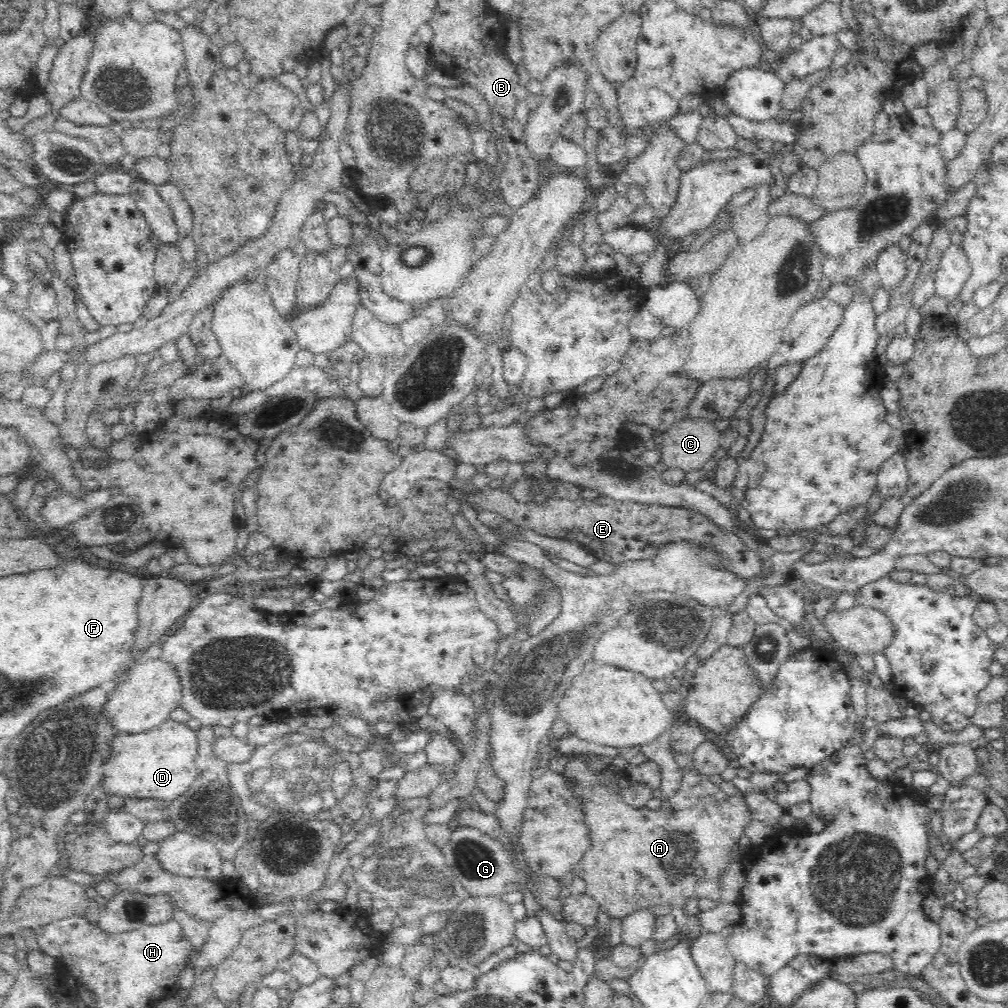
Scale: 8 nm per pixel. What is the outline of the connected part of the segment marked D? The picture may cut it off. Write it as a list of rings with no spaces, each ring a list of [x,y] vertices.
[[[171,717],[160,726],[142,732],[122,732],[114,738],[112,760],[103,765],[104,785],[108,794],[118,794],[124,798],[136,796],[173,801],[184,794],[197,777],[195,758],[198,751],[197,732]]]

